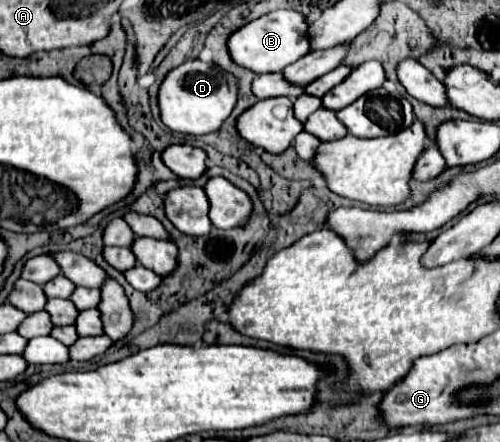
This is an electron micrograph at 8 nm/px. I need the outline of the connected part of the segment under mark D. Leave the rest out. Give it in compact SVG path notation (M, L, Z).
M201 59L185 61L183 65L175 67L159 89L159 107L163 123L187 135L207 135L215 133L223 121L235 109L235 101L239 97L239 79L213 63L203 63Z

